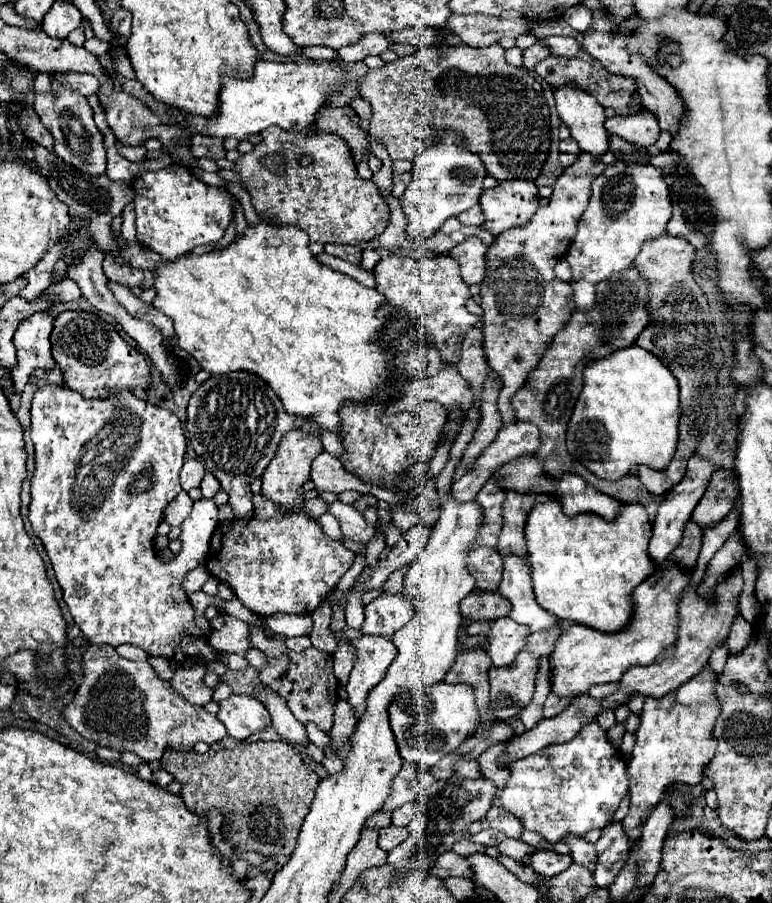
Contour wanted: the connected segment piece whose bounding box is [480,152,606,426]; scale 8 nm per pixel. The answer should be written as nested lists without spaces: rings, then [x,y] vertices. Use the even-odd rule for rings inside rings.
[[[580,152],[578,160],[568,166],[556,180],[554,192],[544,208],[538,208],[526,226],[516,226],[496,236],[496,242],[486,254],[486,276],[480,282],[482,310],[484,310],[484,352],[488,366],[496,370],[504,386],[498,396],[498,412],[502,426],[514,422],[510,398],[526,380],[536,360],[550,344],[552,336],[570,320],[574,304],[570,300],[572,288],[554,276],[554,264],[566,254],[580,214],[590,200],[590,186],[606,164],[598,162],[592,154]]]

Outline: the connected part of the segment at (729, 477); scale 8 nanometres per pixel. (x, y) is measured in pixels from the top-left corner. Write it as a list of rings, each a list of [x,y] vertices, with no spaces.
[[[716,470],[712,474],[708,490],[692,512],[692,522],[698,524],[702,530],[706,530],[708,526],[716,526],[716,522],[720,522],[732,510],[736,500],[738,484],[734,482],[732,470]]]

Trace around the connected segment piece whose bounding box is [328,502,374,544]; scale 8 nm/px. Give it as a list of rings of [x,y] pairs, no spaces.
[[[332,502],[328,504],[328,512],[338,518],[344,538],[350,538],[360,544],[368,544],[368,540],[374,536],[374,528],[364,520],[362,512],[358,512],[354,506]]]

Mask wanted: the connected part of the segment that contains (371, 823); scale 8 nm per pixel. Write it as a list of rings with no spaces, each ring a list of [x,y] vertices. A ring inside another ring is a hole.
[[[379,810],[366,821],[364,827],[379,830],[391,824],[391,812]]]

